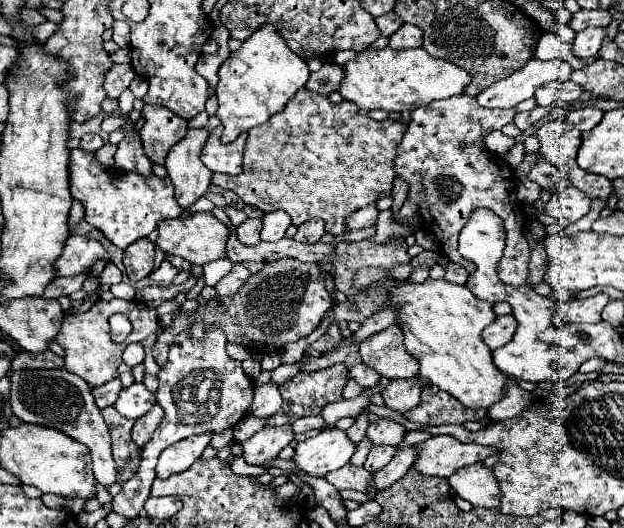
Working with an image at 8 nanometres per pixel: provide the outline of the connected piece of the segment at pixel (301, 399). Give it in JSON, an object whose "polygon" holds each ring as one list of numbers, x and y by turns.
{"polygon":[[337,363,337,365,331,365,331,367,315,371,315,373,307,373,307,371,297,373,295,377,279,387,281,397,283,397,285,403,281,405,279,413,275,413,269,419,269,423,271,425,283,425,283,423,293,423,293,421,297,421,301,417,319,415,321,409,327,403,333,403,333,401,341,399,341,389,345,387,345,383,347,383,347,367,345,367,345,363]]}

